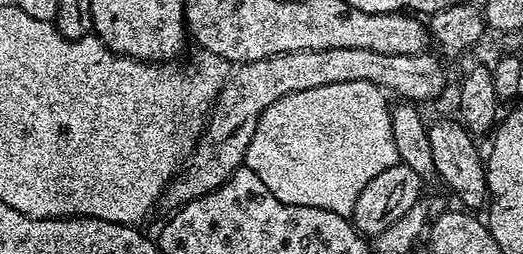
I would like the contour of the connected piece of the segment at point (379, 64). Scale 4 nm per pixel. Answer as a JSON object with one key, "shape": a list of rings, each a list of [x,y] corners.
{"shape":[[[342,47],[341,49],[323,49],[322,51],[294,51],[293,53],[267,57],[261,61],[243,62],[237,68],[240,70],[237,73],[235,70],[220,89],[216,103],[212,106],[211,113],[208,114],[208,124],[204,126],[200,140],[196,142],[196,147],[192,150],[192,156],[184,162],[180,172],[164,188],[163,204],[168,204],[169,210],[175,211],[186,203],[214,191],[222,183],[226,183],[226,179],[230,179],[233,171],[244,165],[244,156],[250,147],[250,139],[254,137],[254,127],[258,127],[258,119],[266,111],[266,107],[270,107],[278,99],[291,93],[322,87],[330,83],[358,83],[362,81],[378,85],[389,92],[392,90],[402,96],[399,98],[412,103],[430,101],[434,97],[440,96],[446,85],[446,73],[441,63],[430,54],[431,52],[425,51],[414,56],[382,55],[381,52],[369,51],[365,48]]]}

